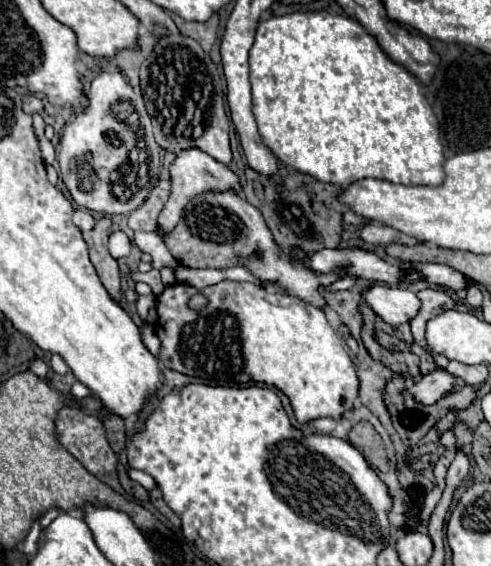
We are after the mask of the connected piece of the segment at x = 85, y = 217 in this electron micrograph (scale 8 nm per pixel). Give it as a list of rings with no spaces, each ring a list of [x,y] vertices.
[[[77,210],[76,213],[74,213],[73,217],[73,223],[81,229],[81,231],[89,231],[89,229],[93,229],[93,225],[95,225],[95,219],[93,219],[93,216],[88,211],[88,213],[82,213],[84,211]]]

